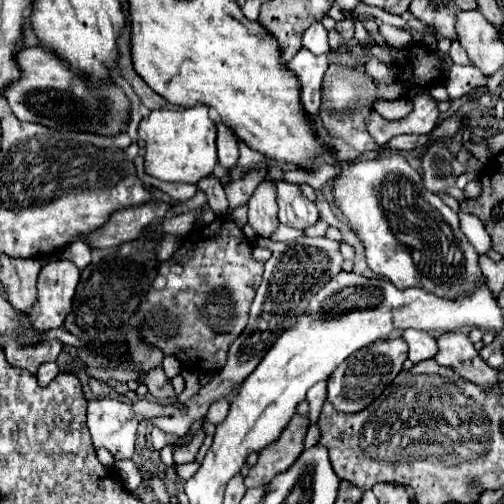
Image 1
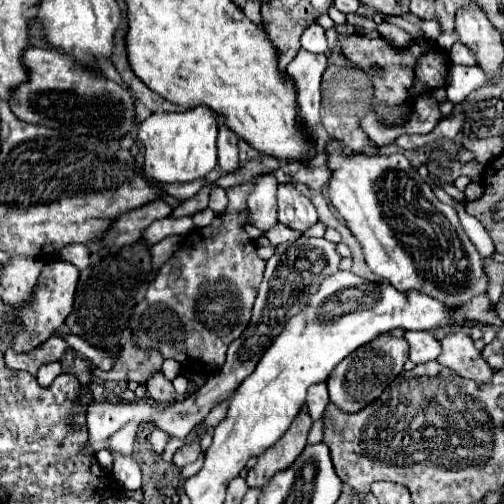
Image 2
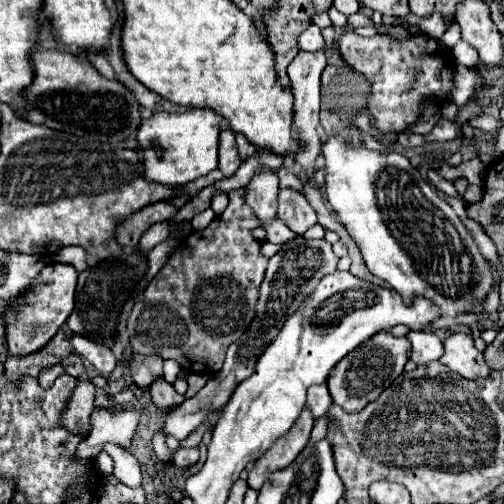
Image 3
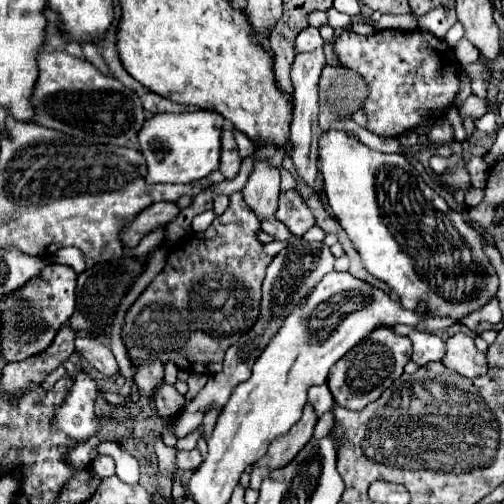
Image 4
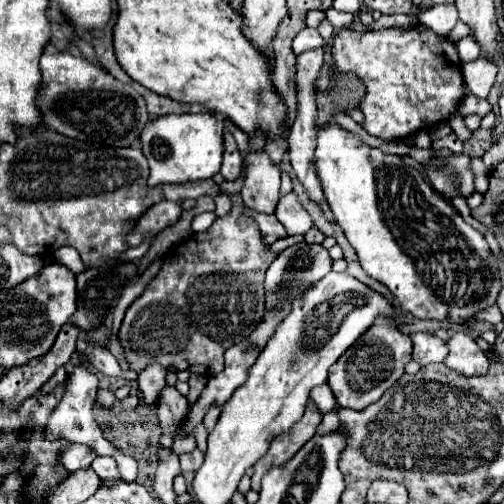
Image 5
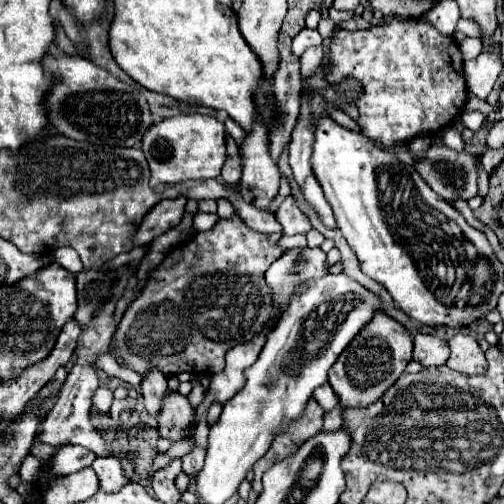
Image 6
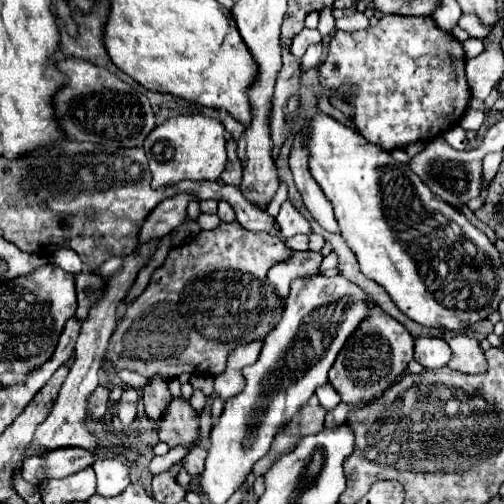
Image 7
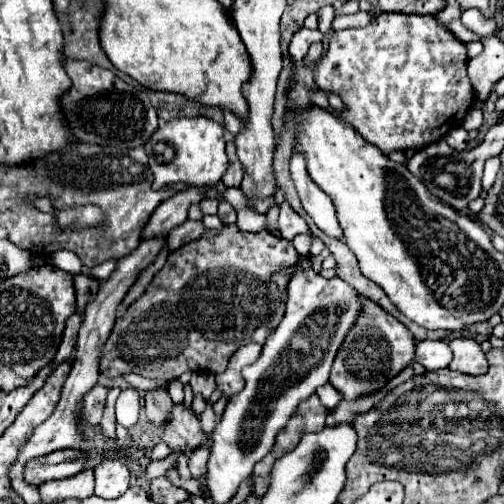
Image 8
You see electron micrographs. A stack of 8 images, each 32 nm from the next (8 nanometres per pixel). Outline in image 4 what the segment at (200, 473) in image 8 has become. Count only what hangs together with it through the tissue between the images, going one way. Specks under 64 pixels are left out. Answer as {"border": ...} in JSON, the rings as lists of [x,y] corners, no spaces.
{"border":[[[194,448],[190,452],[178,452],[178,468],[180,470],[194,472],[194,470],[198,470],[200,464],[202,464],[202,456],[200,456],[198,448]]]}

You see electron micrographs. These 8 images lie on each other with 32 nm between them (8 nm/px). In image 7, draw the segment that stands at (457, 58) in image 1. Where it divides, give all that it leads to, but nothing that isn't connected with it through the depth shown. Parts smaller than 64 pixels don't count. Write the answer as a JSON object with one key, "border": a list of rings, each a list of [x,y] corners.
{"border":[[[478,38],[466,40],[466,42],[462,42],[462,44],[464,44],[464,50],[466,50],[466,58],[474,58],[474,56],[478,56],[478,54],[484,50],[484,42],[478,40]]]}

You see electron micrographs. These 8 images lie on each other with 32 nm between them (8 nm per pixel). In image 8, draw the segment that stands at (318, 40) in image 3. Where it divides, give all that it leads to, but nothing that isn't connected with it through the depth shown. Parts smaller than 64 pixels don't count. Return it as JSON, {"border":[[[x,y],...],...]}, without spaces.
{"border":[[[300,28],[294,36],[292,36],[292,42],[288,46],[288,54],[298,62],[306,56],[308,48],[312,42],[318,42],[322,40],[322,34],[318,30],[308,30],[308,28]]]}

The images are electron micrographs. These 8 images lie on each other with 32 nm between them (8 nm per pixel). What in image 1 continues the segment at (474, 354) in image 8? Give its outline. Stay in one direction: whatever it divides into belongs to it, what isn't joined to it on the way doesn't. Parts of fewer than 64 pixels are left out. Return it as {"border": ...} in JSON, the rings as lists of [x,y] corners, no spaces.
{"border":[[[446,332],[438,338],[440,352],[436,354],[436,362],[452,368],[458,376],[482,386],[490,388],[496,384],[498,370],[490,368],[470,342],[464,332]]]}

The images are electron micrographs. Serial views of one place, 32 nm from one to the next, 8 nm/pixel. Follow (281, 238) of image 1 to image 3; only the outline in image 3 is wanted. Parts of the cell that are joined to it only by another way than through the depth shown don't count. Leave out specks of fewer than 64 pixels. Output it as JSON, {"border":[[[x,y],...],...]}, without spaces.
{"border":[[[276,218],[276,220],[272,220],[268,226],[264,226],[264,230],[270,234],[270,242],[284,244],[284,242],[288,242],[288,240],[296,238],[296,234],[292,234],[292,230],[290,230],[284,222],[280,222],[278,218]]]}

